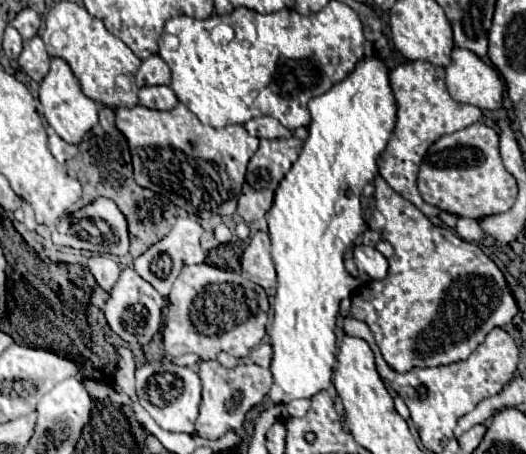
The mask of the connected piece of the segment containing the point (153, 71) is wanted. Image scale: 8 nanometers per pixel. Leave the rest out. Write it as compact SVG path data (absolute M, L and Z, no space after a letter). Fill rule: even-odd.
M150 55L142 61L140 69L136 71L136 85L170 85L170 67L160 55Z

